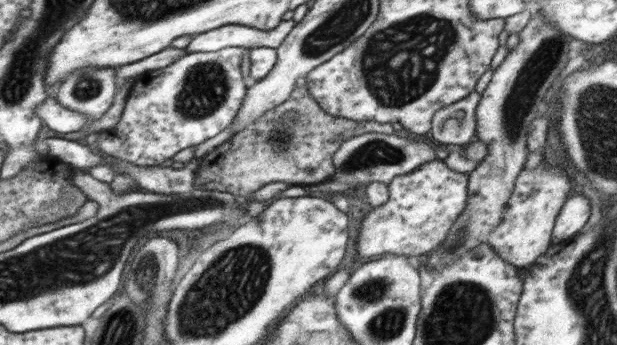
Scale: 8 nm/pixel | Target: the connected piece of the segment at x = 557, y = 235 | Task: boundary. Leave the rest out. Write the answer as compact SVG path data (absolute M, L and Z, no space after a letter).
M574 195L564 203L553 227L551 244L560 244L580 232L591 215L588 197Z

